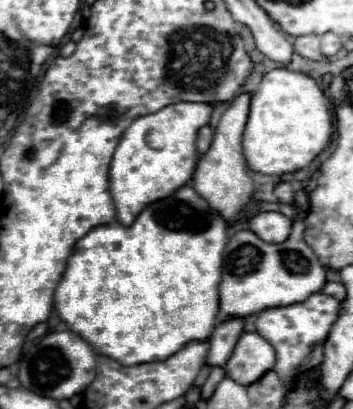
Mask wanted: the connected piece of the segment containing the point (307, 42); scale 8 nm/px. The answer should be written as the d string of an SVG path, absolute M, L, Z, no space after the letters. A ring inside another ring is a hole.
M308 34L308 36L296 38L296 40L294 40L294 50L296 50L302 58L324 60L324 56L320 54L320 36L316 36L316 34Z

